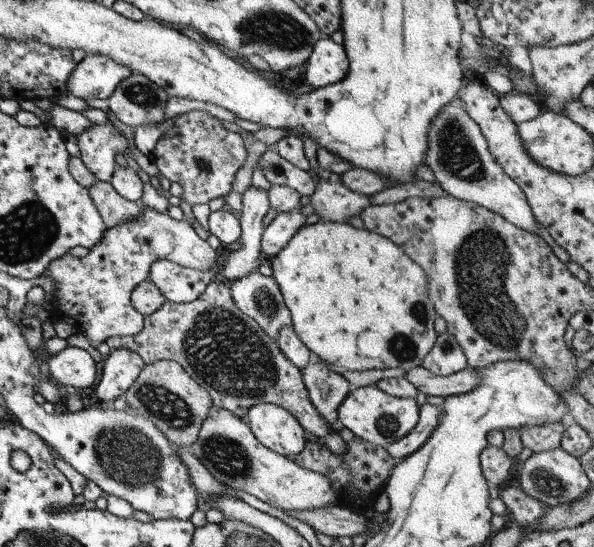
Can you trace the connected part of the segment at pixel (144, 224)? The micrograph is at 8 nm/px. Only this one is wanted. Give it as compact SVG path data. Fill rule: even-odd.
M143 206L140 215L135 218L106 228L100 243L94 244L85 256L79 258L67 253L48 264L42 277L51 277L55 282L55 291L50 293L53 306L49 312L50 322L53 324L55 321L63 321L72 324L73 328L76 328L76 333L83 334L87 342L91 340L90 346L93 348L112 336L133 336L142 330L144 317L131 306L130 294L135 286L148 279L152 262L167 259L182 267L204 271L210 269L213 263L217 263L218 255L220 251L211 249L207 241L201 240L185 218L175 220L167 213Z

